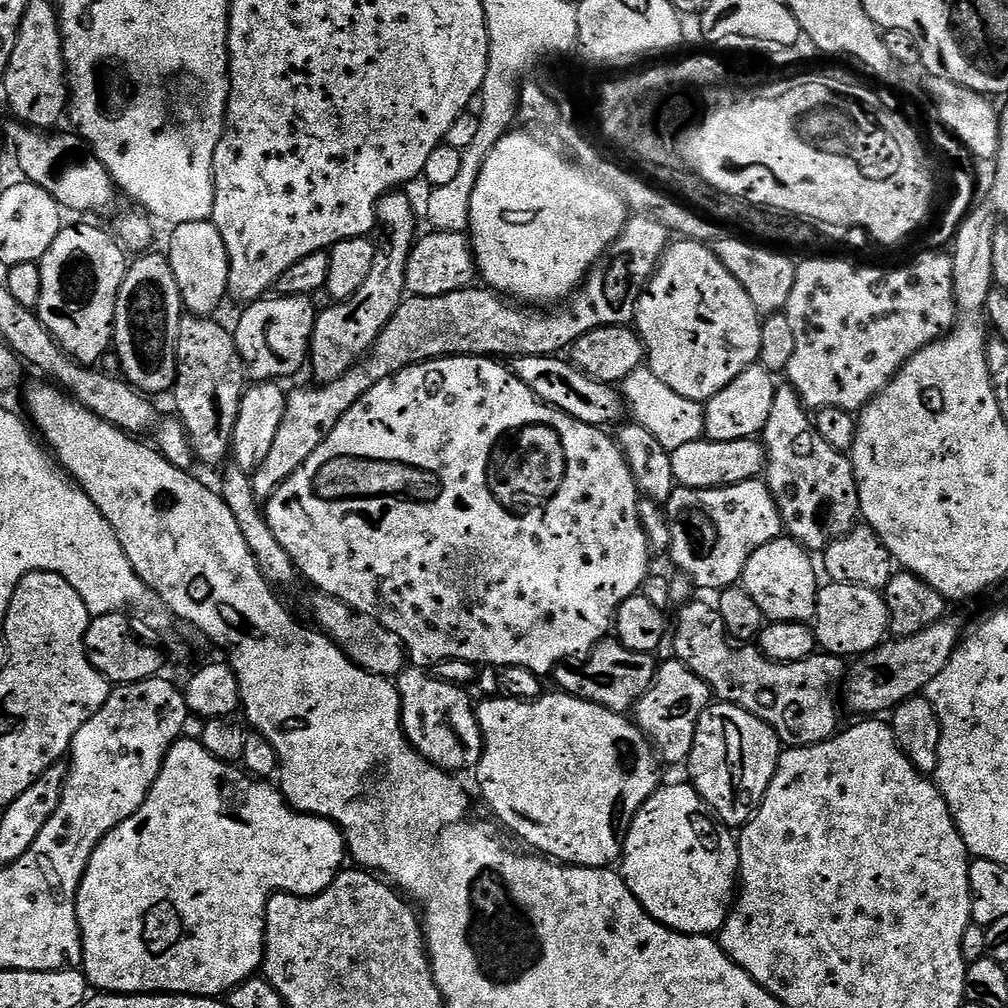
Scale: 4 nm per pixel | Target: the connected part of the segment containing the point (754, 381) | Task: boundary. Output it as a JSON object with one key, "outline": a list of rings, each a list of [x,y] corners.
{"outline":[[[759,362],[742,370],[730,386],[718,390],[718,394],[711,396],[704,404],[704,436],[714,442],[738,442],[759,437],[766,422],[770,422],[777,387],[777,377]]]}

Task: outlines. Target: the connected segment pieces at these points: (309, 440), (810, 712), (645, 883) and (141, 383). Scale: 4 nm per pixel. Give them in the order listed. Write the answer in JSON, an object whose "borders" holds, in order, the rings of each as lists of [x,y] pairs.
{"borders":[[[[643,214],[629,215],[624,221],[624,229],[620,231],[620,235],[608,245],[604,255],[588,269],[584,283],[557,307],[561,307],[557,312],[548,313],[544,312],[548,310],[540,306],[525,306],[523,303],[513,302],[487,286],[479,286],[480,288],[469,286],[441,296],[409,295],[400,303],[388,325],[373,342],[371,351],[357,361],[348,372],[328,384],[320,384],[315,386],[316,388],[296,388],[293,392],[287,393],[288,401],[284,407],[282,422],[278,422],[278,434],[274,434],[274,442],[270,442],[270,451],[266,454],[266,458],[262,458],[262,466],[258,466],[256,471],[251,473],[254,494],[257,498],[273,496],[278,485],[286,482],[286,478],[290,478],[290,474],[294,474],[294,470],[301,468],[306,458],[310,458],[310,454],[314,454],[314,450],[322,446],[322,442],[328,437],[330,430],[334,430],[342,414],[346,414],[346,410],[350,410],[350,406],[354,406],[354,402],[358,402],[358,398],[362,398],[366,390],[398,374],[402,369],[409,368],[412,364],[438,360],[442,356],[487,356],[489,358],[555,356],[571,349],[572,343],[590,330],[615,324],[631,325],[636,315],[636,303],[640,293],[644,291],[645,284],[656,271],[660,259],[668,249],[670,243],[668,236],[670,236],[670,229],[661,220],[655,220],[654,217]]],[[[688,604],[680,612],[676,624],[674,620],[674,636],[676,632],[675,659],[681,660],[685,666],[702,682],[706,682],[713,693],[725,704],[736,704],[754,714],[762,722],[766,722],[780,738],[781,745],[789,748],[805,748],[811,744],[821,744],[836,735],[840,724],[840,712],[836,709],[836,696],[832,691],[841,687],[846,676],[846,664],[839,656],[817,654],[802,662],[779,664],[768,660],[759,647],[748,642],[737,642],[729,636],[722,622],[719,611],[708,604]]],[[[691,783],[668,784],[656,789],[655,794],[649,798],[645,804],[638,810],[636,817],[632,819],[632,825],[628,831],[628,837],[624,839],[624,850],[622,853],[622,875],[626,886],[638,898],[638,902],[650,915],[653,916],[659,924],[664,924],[668,928],[673,928],[675,932],[684,932],[688,936],[712,936],[719,933],[725,922],[728,920],[728,914],[732,910],[734,903],[734,893],[738,888],[738,873],[740,870],[740,845],[737,837],[733,835],[727,827],[722,826],[721,821],[710,811],[708,803],[698,795],[696,789]]],[[[155,250],[137,255],[129,263],[128,273],[124,275],[122,286],[116,299],[116,322],[114,325],[114,353],[120,359],[119,371],[125,380],[138,392],[156,398],[159,392],[173,391],[176,383],[176,343],[178,342],[178,326],[182,315],[180,291],[174,278],[174,270],[170,270],[167,255],[160,256]]]]}

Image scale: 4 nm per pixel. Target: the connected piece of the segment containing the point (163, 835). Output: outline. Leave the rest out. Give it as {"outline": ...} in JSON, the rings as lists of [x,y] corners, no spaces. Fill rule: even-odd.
{"outline":[[[181,738],[172,745],[172,748],[166,754],[166,758],[162,762],[162,770],[158,774],[158,778],[154,782],[154,786],[150,790],[146,802],[142,802],[142,806],[134,815],[130,818],[126,818],[126,822],[122,822],[114,830],[110,830],[110,834],[106,834],[106,838],[102,838],[102,842],[94,850],[94,854],[86,866],[86,874],[80,883],[80,889],[76,895],[76,917],[78,918],[80,935],[84,938],[84,963],[82,965],[82,971],[84,975],[88,977],[89,985],[91,985],[93,989],[99,990],[101,993],[187,994],[190,996],[206,996],[209,998],[223,997],[242,982],[246,982],[251,976],[257,975],[257,973],[259,973],[264,967],[264,915],[268,913],[269,896],[278,892],[287,892],[297,896],[317,896],[322,890],[326,890],[332,885],[332,883],[334,883],[334,881],[336,881],[338,873],[345,867],[344,856],[346,860],[346,845],[344,842],[344,833],[341,832],[332,821],[323,820],[320,816],[310,816],[307,812],[296,811],[296,809],[284,799],[284,793],[280,791],[275,783],[269,782],[264,778],[249,776],[248,773],[244,771],[243,767],[212,756],[211,753],[204,748],[199,739],[188,739],[189,738]]]}

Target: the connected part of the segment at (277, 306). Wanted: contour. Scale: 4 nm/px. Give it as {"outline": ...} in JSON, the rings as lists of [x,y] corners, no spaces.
{"outline":[[[269,295],[267,298],[253,300],[240,316],[240,321],[234,327],[238,354],[244,363],[247,379],[252,382],[284,382],[287,376],[292,376],[300,367],[305,367],[308,360],[308,347],[312,341],[312,331],[316,325],[318,313],[311,306],[306,296]]]}

